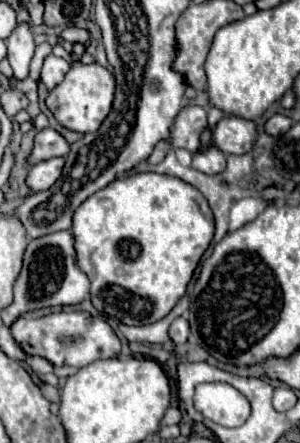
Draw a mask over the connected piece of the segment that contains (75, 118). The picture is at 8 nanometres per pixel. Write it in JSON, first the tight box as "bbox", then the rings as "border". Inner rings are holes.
{"bbox":[46,58,116,134],"border":[[[74,58],[70,62],[70,70],[64,76],[64,80],[48,94],[46,106],[54,114],[60,126],[72,132],[88,134],[88,132],[96,132],[104,122],[104,118],[110,114],[114,102],[114,90],[116,90],[116,80],[110,70],[100,66],[98,62],[82,64],[78,58]]]}

